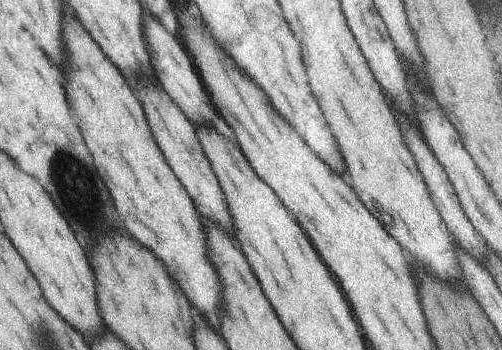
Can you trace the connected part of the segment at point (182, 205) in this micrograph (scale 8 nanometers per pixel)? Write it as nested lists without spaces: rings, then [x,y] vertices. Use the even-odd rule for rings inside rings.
[[[64,16],[62,26],[66,48],[64,88],[72,110],[72,122],[78,126],[92,152],[92,162],[112,194],[118,216],[130,236],[162,260],[190,304],[208,320],[208,324],[212,324],[212,328],[218,330],[216,316],[220,310],[220,284],[212,264],[208,264],[202,222],[190,196],[160,154],[150,128],[146,126],[144,109],[127,78],[100,50],[76,17]]]

